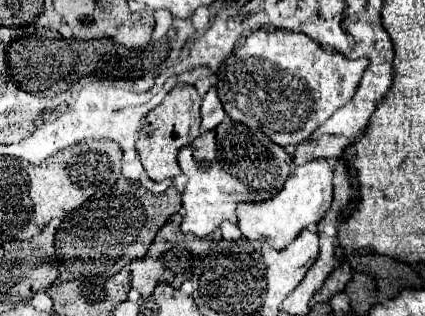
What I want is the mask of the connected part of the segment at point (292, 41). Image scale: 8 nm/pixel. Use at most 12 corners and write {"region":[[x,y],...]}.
{"region":[[257,30],[219,68],[229,118],[291,146],[369,60]]}

